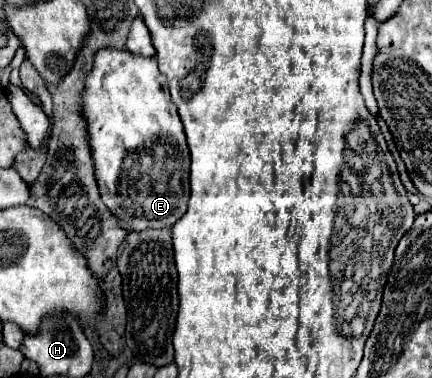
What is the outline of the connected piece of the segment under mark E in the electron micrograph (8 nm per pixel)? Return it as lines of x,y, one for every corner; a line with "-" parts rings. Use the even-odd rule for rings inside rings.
110,47
100,49
100,53
96,53
94,69
86,77
82,113
90,125
88,135
92,157
96,163
96,179
100,185
102,201
108,205
112,213
116,213
120,225
126,231
144,231
154,227
172,227
176,221
180,221
180,217
184,217
186,213
190,193
190,155
186,147
182,121
176,113
176,105
170,99
168,81
158,71
158,63
154,59
134,57
128,51
118,51

